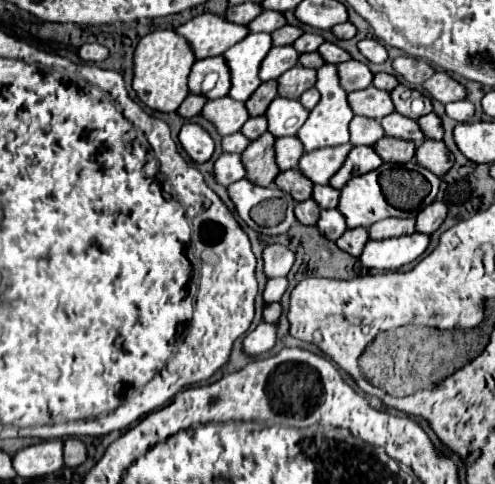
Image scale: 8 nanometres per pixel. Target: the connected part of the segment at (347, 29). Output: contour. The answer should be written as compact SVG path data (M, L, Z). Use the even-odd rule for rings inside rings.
M338 23L338 25L334 25L332 29L330 29L338 39L352 39L354 35L356 35L356 27L352 25L352 23Z

